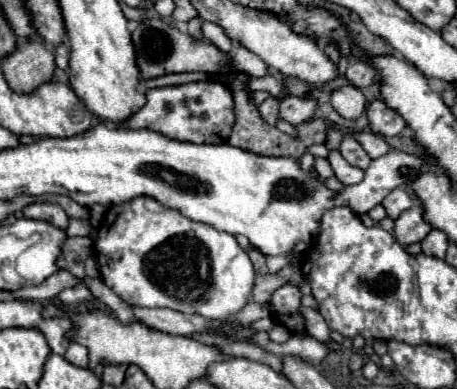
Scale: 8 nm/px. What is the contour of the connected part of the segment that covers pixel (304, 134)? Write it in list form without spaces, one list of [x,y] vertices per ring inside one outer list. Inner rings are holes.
[[[217,73],[217,75],[213,75],[213,79],[221,81],[221,83],[227,83],[231,87],[231,91],[233,91],[233,97],[235,97],[235,117],[237,117],[237,121],[235,121],[233,133],[227,139],[231,145],[247,149],[247,151],[253,151],[253,153],[259,153],[259,155],[275,155],[275,157],[295,157],[295,159],[299,159],[303,153],[309,151],[311,145],[325,143],[325,119],[323,117],[311,117],[309,121],[299,123],[295,127],[295,131],[297,131],[295,137],[279,131],[273,125],[269,125],[261,117],[259,107],[253,101],[253,91],[249,89],[251,77],[247,73],[229,73],[229,75]]]

